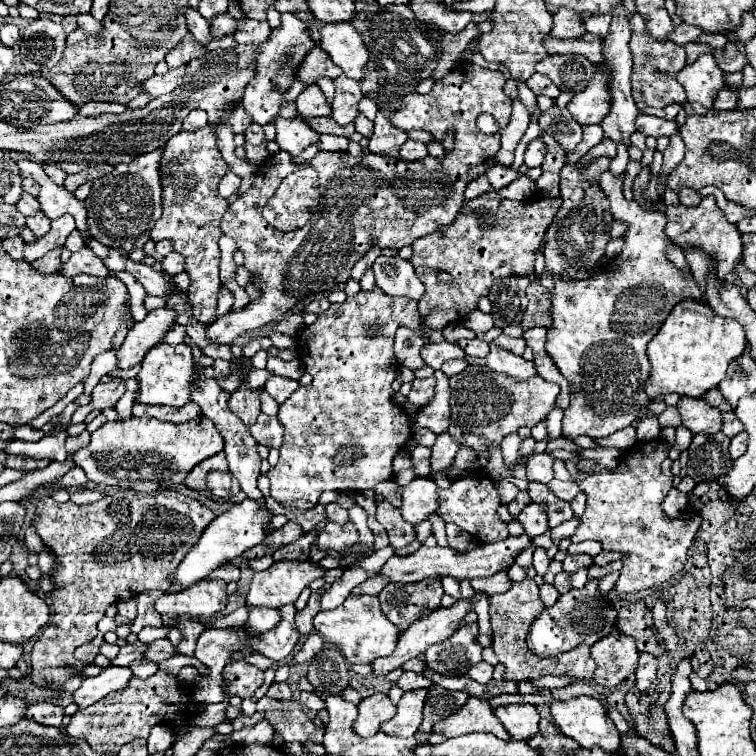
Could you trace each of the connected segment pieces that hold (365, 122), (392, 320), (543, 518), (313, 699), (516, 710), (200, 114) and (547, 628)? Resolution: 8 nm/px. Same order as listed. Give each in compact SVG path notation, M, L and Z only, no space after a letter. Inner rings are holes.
M359 113L357 119L355 119L355 129L357 129L357 133L361 133L363 137L371 137L371 133L373 133L373 121L369 121L363 113Z
M375 287L371 291L359 291L345 303L331 305L313 325L303 329L297 341L297 351L307 371L313 375L313 383L299 387L281 405L277 419L285 427L285 439L279 447L279 463L267 473L271 479L271 497L283 507L295 507L301 511L313 509L319 501L319 495L325 491L361 493L393 477L393 457L401 451L401 447L407 445L411 437L407 413L391 403L391 383L395 381L397 371L393 335L399 325L417 331L427 343L431 343L431 339L421 331L417 301L391 297Z
M535 503L527 505L527 507L517 515L515 521L519 521L519 523L523 525L523 529L525 529L525 533L527 533L529 537L537 537L537 535L541 535L541 533L545 533L545 531L549 529L545 507L543 507L543 505L535 505Z
M301 691L299 699L301 699L303 707L307 707L307 709L311 709L311 711L325 709L325 701L323 701L319 695L315 695L315 693L305 693L305 691Z
M505 705L495 709L497 719L515 739L527 739L537 733L539 713L533 705Z
M193 109L193 111L185 117L185 121L183 121L183 129L185 129L185 131L197 131L197 129L201 129L201 127L205 127L205 125L207 125L207 115L205 115L203 109Z
M587 581L587 585L583 589L571 589L569 593L561 595L553 607L545 607L541 611L541 615L535 619L535 623L531 625L531 631L527 635L529 649L539 657L557 657L559 653L571 651L581 643L593 645L599 639L607 637L615 625L615 619L617 619L615 609L609 603L609 615L605 615L603 609L587 611L583 607L585 603L609 603L609 599L597 591L597 581Z

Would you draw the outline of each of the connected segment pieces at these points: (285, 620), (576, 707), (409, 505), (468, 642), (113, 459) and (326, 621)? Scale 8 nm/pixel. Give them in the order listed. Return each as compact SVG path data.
M283 605L279 611L283 615L279 625L275 625L271 631L267 631L259 637L249 639L255 653L261 653L273 661L281 661L281 659L289 657L299 641L297 627L295 627L295 613L297 613L295 605Z
M573 697L569 701L551 701L551 715L559 731L581 743L581 747L619 749L619 731L599 699Z
M415 477L403 487L401 513L409 523L423 521L429 513L437 511L437 485L431 477Z
M463 625L449 639L431 645L423 657L427 665L439 673L465 675L471 665L481 661L483 647L477 635L477 625Z
M205 415L179 425L163 423L153 417L129 417L125 421L107 421L99 427L93 441L73 453L73 463L97 485L119 485L147 493L183 483L197 463L219 451L223 451L223 439L213 421Z
M359 595L347 597L343 605L333 611L319 611L313 619L313 629L327 639L333 647L337 647L345 659L355 663L373 663L379 657L387 657L395 651L397 641L401 637L401 629L393 625L381 611L379 599L375 595Z

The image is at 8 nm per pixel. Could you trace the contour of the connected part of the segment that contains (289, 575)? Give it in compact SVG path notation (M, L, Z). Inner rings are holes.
M279 561L269 569L255 573L247 595L247 605L265 605L267 587L309 587L317 577L323 577L325 569L311 561Z

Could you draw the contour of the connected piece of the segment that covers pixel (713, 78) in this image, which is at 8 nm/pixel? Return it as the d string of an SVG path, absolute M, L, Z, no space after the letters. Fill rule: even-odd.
M705 53L687 65L681 75L677 75L677 81L685 87L693 111L705 115L713 107L717 93L725 87L725 73L717 67L713 55Z

